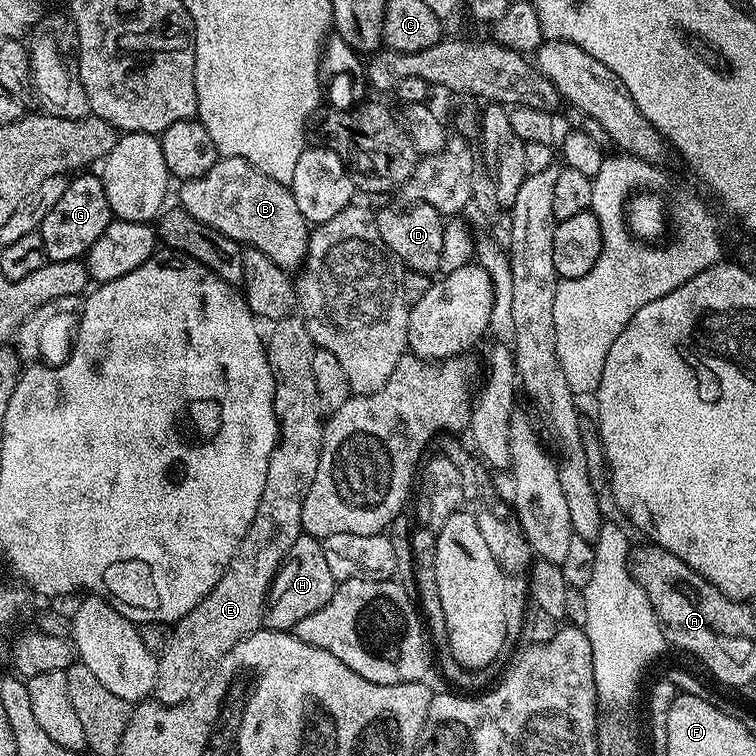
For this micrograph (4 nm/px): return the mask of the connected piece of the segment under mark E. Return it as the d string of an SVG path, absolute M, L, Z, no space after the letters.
M245 247L242 266L244 267L242 295L248 302L249 310L257 321L265 325L272 324L272 337L269 335L265 339L264 349L268 352L270 370L274 374L274 410L278 439L276 449L270 454L270 462L266 470L266 486L262 490L262 502L258 502L258 514L254 514L254 522L250 522L250 530L246 538L242 538L234 558L230 558L230 566L226 566L226 574L222 574L218 586L214 586L214 590L210 590L210 594L206 594L206 598L202 598L202 602L198 602L198 606L190 610L190 614L186 614L171 625L170 646L166 646L166 650L156 661L154 696L161 704L184 704L192 699L204 687L208 677L219 669L222 658L226 658L226 654L230 654L230 650L234 650L234 646L238 646L242 638L261 631L264 623L264 605L268 603L268 589L272 587L272 579L276 577L276 571L287 558L290 546L294 546L296 539L302 535L302 502L306 502L310 482L314 482L314 474L318 474L318 462L324 441L324 424L322 416L320 420L322 409L318 398L318 386L314 386L314 354L317 347L306 330L304 317L300 315L296 303L296 289L289 273L279 268L266 254L262 254L262 250Z

